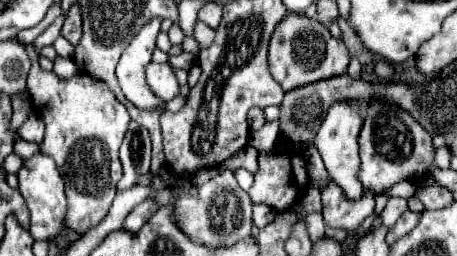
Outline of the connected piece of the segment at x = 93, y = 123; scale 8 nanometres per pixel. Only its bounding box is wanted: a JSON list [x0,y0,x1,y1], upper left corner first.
[26,44,130,234]

